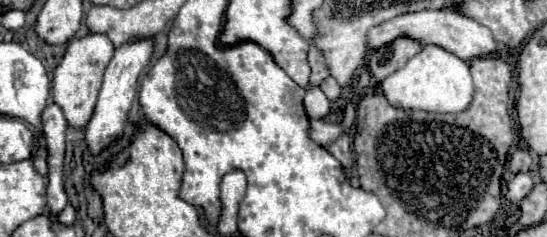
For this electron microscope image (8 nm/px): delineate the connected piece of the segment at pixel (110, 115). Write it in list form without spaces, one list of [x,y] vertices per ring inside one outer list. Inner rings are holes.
[[[138,39],[138,41],[126,43],[116,49],[110,65],[104,71],[104,83],[102,83],[102,89],[98,95],[94,115],[84,131],[84,141],[86,141],[86,147],[92,155],[102,153],[104,149],[108,149],[110,145],[114,145],[116,141],[122,139],[124,127],[128,121],[128,111],[130,111],[132,101],[138,91],[138,77],[140,77],[142,69],[146,67],[150,55],[152,55],[152,41],[150,39]]]

